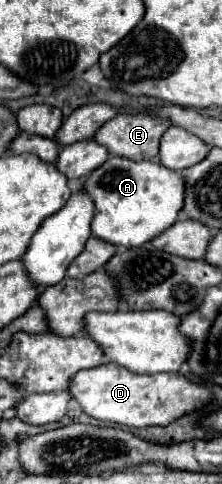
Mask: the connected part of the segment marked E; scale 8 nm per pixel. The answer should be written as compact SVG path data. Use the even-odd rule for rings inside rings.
M151 112L119 114L101 126L95 142L109 148L115 156L131 160L159 160L159 138L171 128L167 118L153 118Z

